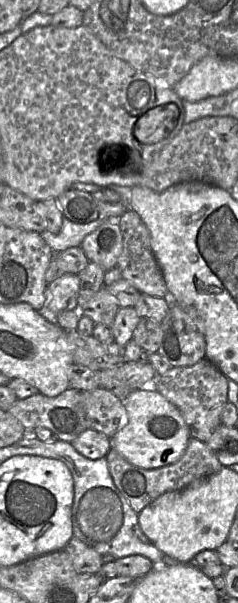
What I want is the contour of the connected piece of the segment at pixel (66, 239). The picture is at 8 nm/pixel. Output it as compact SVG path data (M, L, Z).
M63 218L62 227L58 233L50 233L44 230L41 234L44 241L53 252L63 252L70 247L81 246L84 238L95 231L102 223L110 218L98 218L90 223L79 224Z

